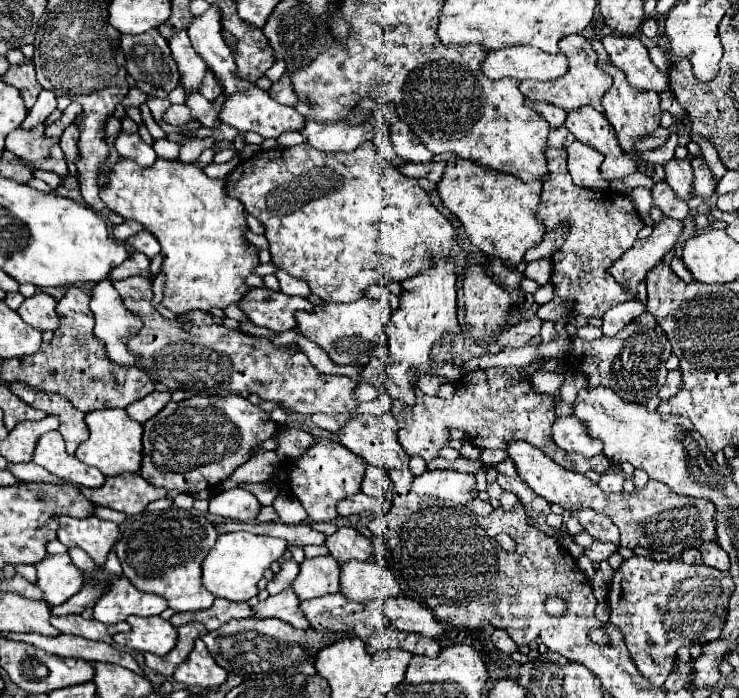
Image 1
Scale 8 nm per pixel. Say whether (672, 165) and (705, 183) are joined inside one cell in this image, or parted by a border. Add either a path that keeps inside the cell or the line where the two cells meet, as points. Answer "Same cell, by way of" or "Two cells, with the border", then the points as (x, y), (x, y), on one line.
Two cells, with the border (690, 162), (692, 173), (694, 176), (693, 190), (696, 195)

